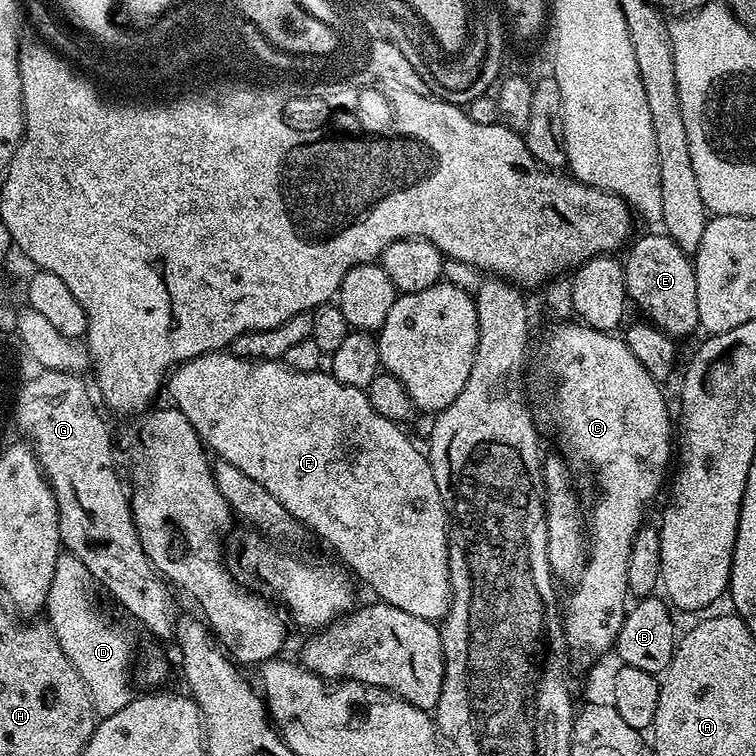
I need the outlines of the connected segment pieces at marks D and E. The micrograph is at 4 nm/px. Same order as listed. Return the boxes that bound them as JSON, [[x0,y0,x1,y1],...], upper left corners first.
[[46,551,134,718],[622,231,700,338]]

